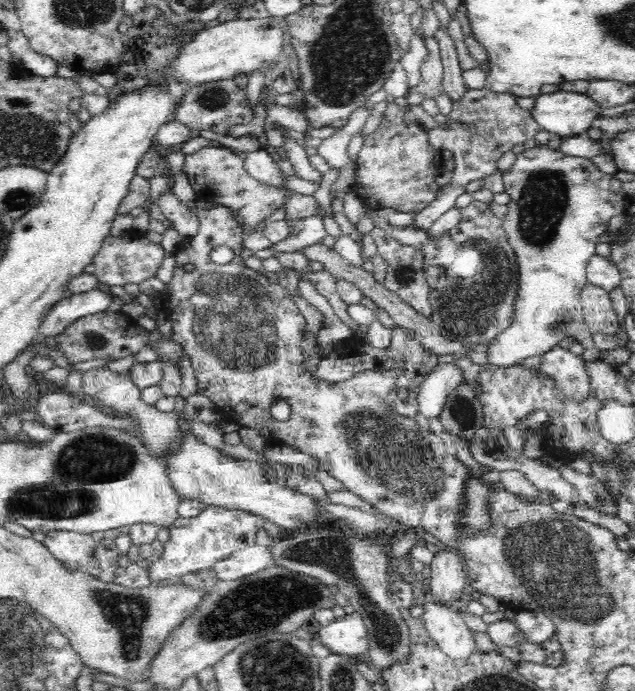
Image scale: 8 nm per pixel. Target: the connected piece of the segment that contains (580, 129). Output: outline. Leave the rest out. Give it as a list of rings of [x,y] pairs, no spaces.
[[[552,88],[536,97],[536,106],[531,113],[539,128],[548,134],[578,137],[595,126],[598,116],[602,114],[602,107],[586,93]]]

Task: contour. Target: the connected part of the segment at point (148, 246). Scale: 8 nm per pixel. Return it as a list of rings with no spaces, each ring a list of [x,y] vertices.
[[[130,230],[121,236],[109,235],[93,259],[96,267],[93,276],[100,283],[104,283],[109,287],[123,287],[126,284],[139,285],[146,279],[156,276],[164,258],[165,250],[161,244],[148,240],[144,233],[136,233],[134,230]]]

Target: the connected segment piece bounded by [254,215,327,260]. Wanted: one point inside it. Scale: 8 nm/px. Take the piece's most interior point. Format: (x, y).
(308, 232)

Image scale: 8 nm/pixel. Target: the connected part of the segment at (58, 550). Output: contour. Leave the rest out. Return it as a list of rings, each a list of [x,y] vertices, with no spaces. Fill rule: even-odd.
[[[50,530],[45,534],[43,543],[52,555],[70,570],[88,572],[97,577],[102,570],[96,559],[97,543],[91,534]]]

